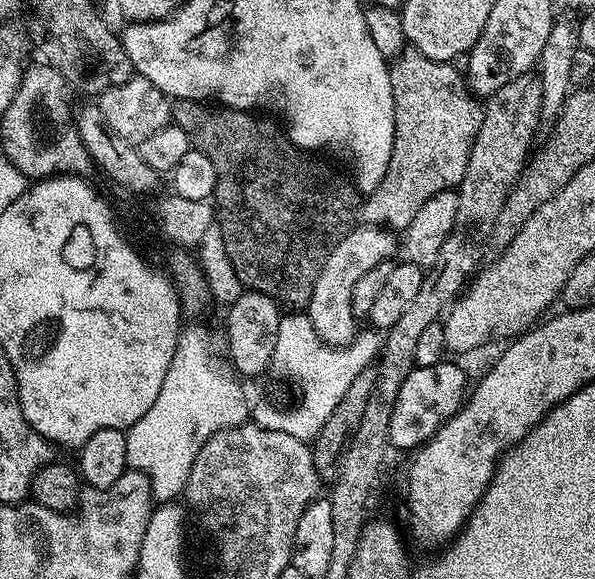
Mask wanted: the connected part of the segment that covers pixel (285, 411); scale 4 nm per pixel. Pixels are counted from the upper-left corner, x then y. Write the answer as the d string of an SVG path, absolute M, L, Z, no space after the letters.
M283 313L278 324L278 341L271 367L282 377L289 377L297 384L300 398L291 409L275 406L272 402L262 402L257 407L255 405L252 410L253 423L268 431L285 432L288 436L307 442L316 438L358 373L369 369L379 355L381 339L373 329L367 329L357 331L346 346L332 346L322 341L314 331L307 313Z

